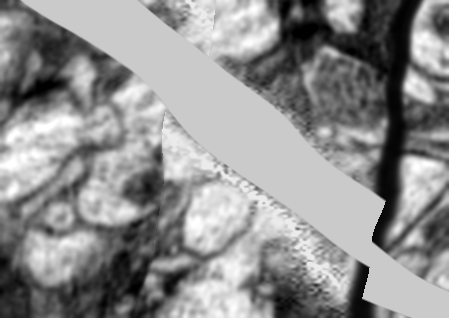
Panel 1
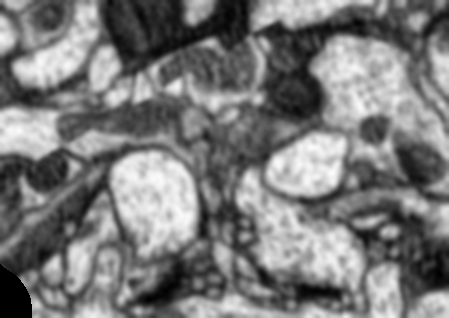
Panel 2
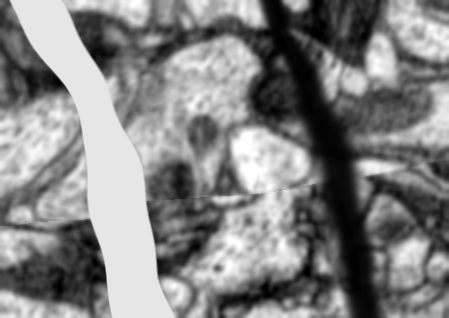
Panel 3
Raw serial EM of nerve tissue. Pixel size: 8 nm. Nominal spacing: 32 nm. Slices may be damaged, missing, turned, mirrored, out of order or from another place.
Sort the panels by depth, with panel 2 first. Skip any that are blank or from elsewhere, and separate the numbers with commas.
2, 3, 1

